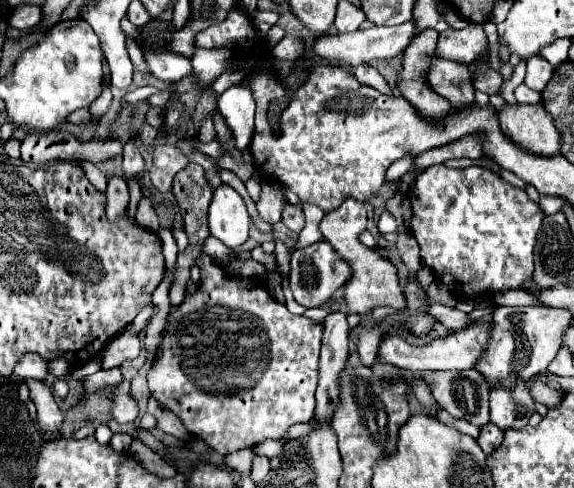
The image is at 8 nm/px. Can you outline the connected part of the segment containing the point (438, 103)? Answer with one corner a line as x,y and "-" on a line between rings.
426,29
424,33
416,35
408,49
404,51
404,69
400,73
400,91
410,101
410,105
424,117
426,121
444,121
450,113
450,103
432,93
424,83
424,73
428,69
428,61
436,49
438,31

